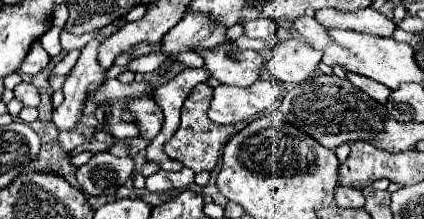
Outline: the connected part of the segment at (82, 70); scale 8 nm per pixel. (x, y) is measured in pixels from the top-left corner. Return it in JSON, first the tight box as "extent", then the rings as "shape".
{"extent":[53,38,105,132],"shape":[[[95,38],[81,50],[81,56],[79,56],[77,64],[73,66],[73,70],[65,78],[65,84],[61,88],[63,94],[65,94],[65,100],[53,112],[53,122],[59,130],[69,132],[81,122],[87,92],[89,92],[91,84],[93,82],[101,84],[103,78],[105,78],[105,70],[97,62],[99,42],[101,42],[101,38]]]}

